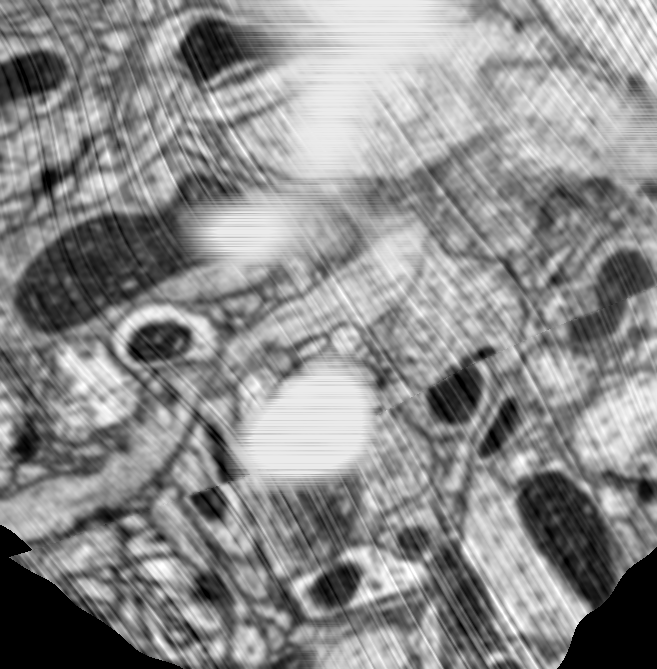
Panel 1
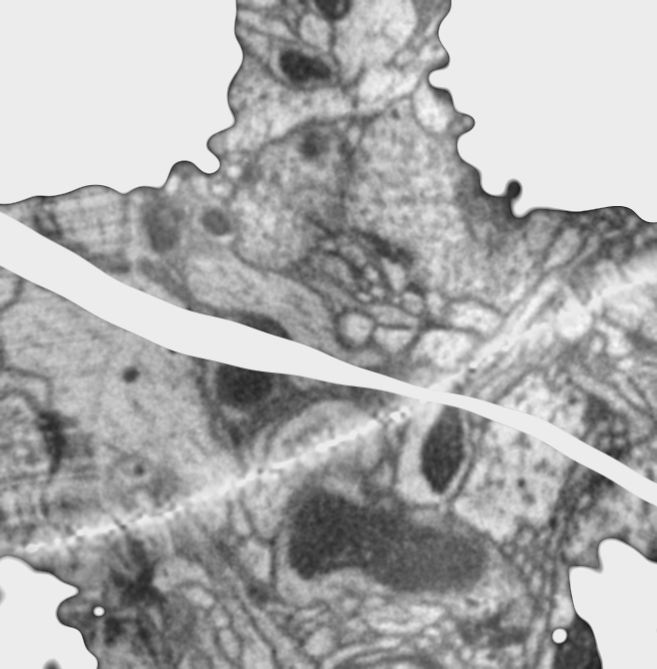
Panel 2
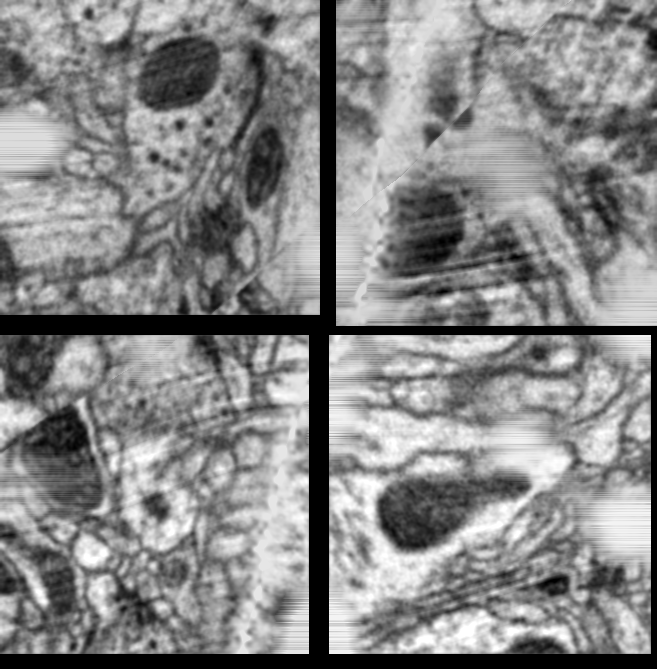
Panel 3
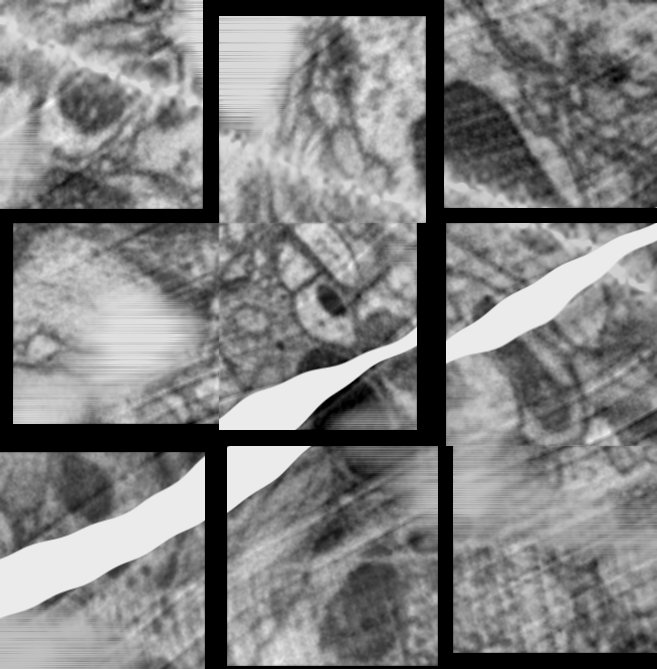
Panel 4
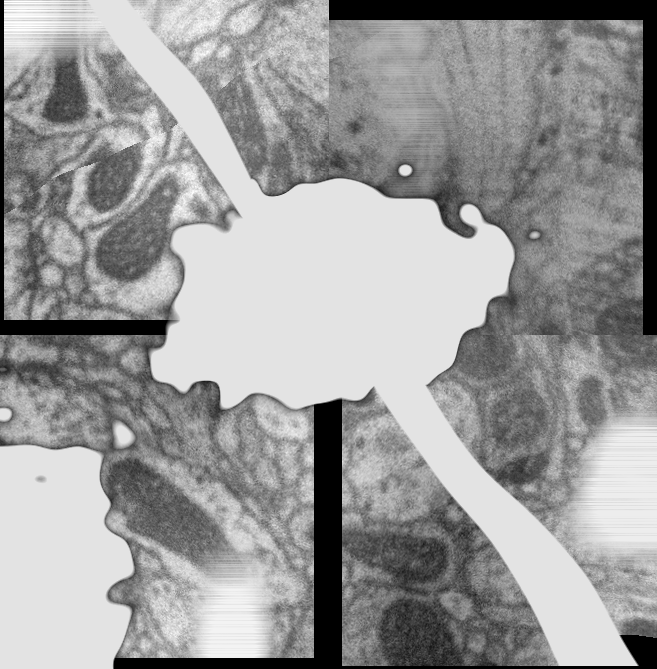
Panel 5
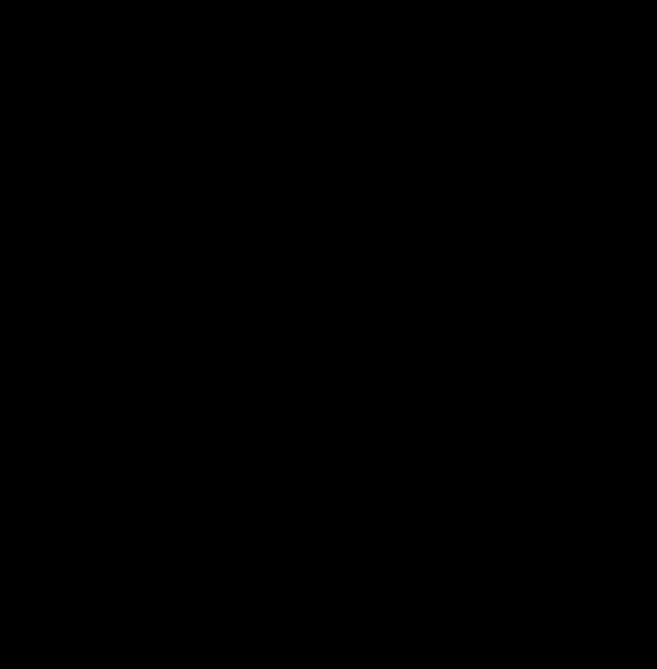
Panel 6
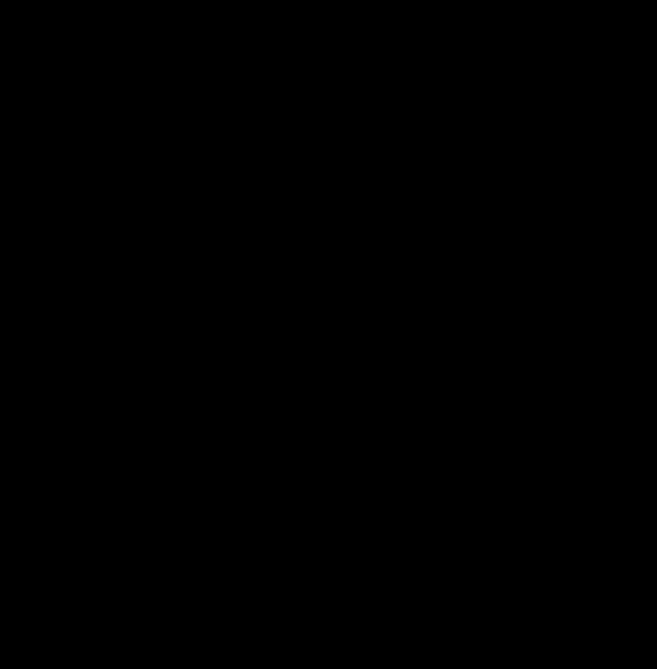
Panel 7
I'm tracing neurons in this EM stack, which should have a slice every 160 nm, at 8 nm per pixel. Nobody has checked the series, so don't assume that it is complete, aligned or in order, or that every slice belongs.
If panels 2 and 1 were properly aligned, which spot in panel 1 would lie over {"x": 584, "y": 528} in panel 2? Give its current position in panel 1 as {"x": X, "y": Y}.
{"x": 6, "y": 403}

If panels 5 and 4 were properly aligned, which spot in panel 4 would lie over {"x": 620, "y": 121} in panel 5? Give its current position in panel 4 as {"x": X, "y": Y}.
{"x": 135, "y": 655}

